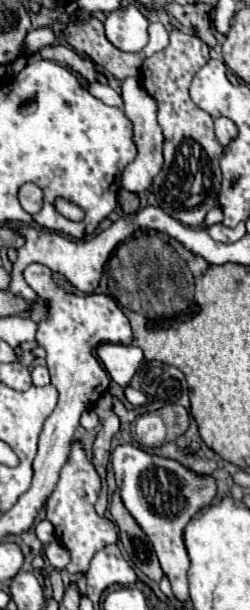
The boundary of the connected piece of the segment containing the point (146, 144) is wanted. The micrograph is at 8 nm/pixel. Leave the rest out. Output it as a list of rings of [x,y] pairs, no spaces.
[[[131,76],[125,78],[121,84],[121,98],[123,98],[123,108],[125,108],[125,116],[131,120],[133,124],[133,142],[137,146],[137,158],[123,170],[123,188],[127,188],[129,192],[143,192],[151,186],[153,178],[159,174],[161,166],[163,166],[163,130],[157,122],[157,100],[145,90],[145,86],[141,84],[139,76]]]

